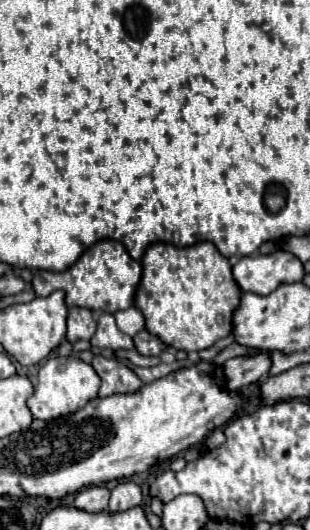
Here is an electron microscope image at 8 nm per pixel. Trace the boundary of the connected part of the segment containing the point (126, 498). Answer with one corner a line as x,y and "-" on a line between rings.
121,482
111,490
109,500
109,514
117,514
123,510
131,510
131,506
141,504
141,488
135,482

